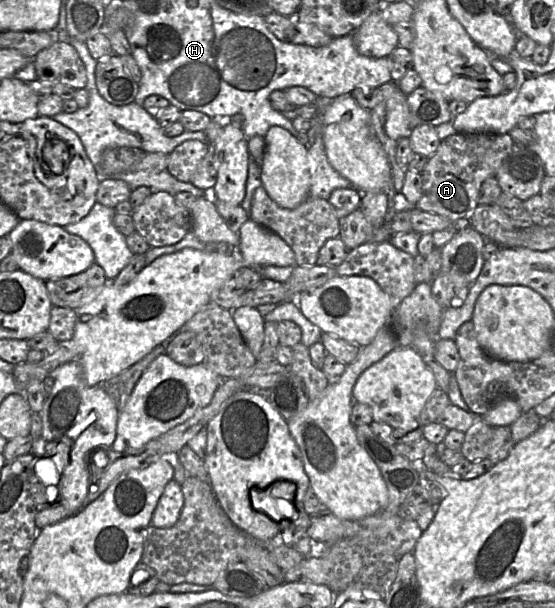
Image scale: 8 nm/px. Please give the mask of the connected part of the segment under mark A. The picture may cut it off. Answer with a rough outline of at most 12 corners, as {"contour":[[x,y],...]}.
{"contour":[[458,132],[421,171],[416,207],[453,221],[510,153],[509,133]]}

